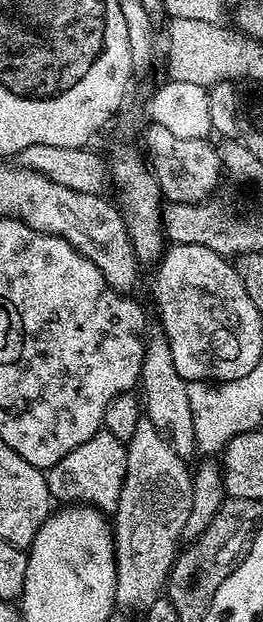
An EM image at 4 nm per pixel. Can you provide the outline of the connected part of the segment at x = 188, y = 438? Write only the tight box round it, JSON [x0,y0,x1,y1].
[139,332,197,459]

